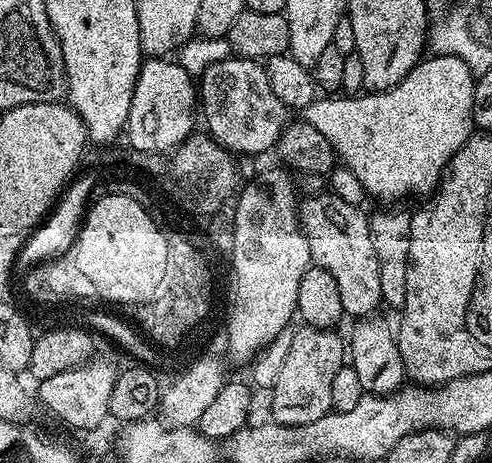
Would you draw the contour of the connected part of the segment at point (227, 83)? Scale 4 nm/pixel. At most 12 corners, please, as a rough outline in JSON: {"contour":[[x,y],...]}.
{"contour":[[257,59],[200,76],[210,138],[235,156],[273,152],[288,108]]}

